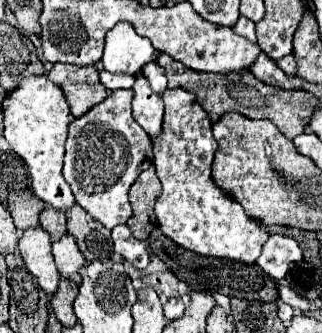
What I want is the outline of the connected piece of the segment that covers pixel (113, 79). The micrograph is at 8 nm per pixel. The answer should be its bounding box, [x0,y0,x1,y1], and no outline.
[101,70,133,90]

